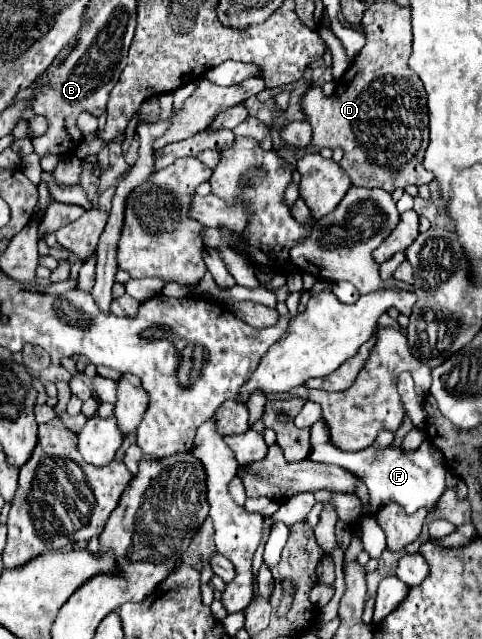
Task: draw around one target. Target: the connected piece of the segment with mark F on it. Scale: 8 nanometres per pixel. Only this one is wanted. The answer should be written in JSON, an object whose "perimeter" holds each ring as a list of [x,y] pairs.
{"perimeter":[[[423,441],[419,449],[409,451],[409,453],[405,453],[399,447],[387,447],[387,449],[367,447],[363,451],[345,452],[337,451],[331,443],[323,443],[311,449],[309,459],[323,461],[323,463],[335,463],[351,471],[353,475],[357,475],[371,493],[373,511],[377,511],[381,503],[391,503],[391,501],[399,503],[407,513],[415,513],[421,507],[425,507],[427,511],[433,511],[437,499],[445,491],[445,473],[447,473],[445,457],[429,441]]]}

